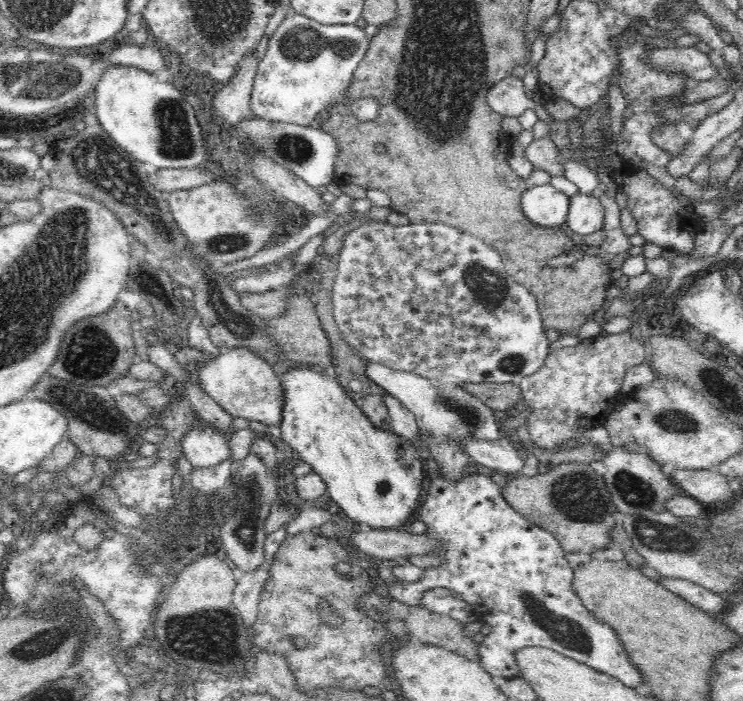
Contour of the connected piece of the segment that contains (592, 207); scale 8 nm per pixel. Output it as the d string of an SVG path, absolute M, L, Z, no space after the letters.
M575 194L570 197L570 206L565 229L584 237L600 230L604 226L605 210L598 198L587 194Z

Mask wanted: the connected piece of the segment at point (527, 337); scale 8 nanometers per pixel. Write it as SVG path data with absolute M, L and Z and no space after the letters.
M370 221L358 228L349 230L339 250L337 275L333 282L332 302L336 324L343 339L347 341L353 352L364 361L382 364L390 369L418 374L428 379L444 379L445 382L462 384L472 382L519 383L528 376L536 374L546 358L548 358L548 337L539 311L536 297L515 278L508 274L501 256L483 240L461 231L459 228L444 223L418 223L406 225L390 225L384 221Z

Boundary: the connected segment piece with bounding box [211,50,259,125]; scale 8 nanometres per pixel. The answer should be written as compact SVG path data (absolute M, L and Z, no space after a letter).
M252 50L244 56L236 74L230 78L218 94L212 94L211 110L229 125L255 116L251 109L251 92L259 63L257 51Z

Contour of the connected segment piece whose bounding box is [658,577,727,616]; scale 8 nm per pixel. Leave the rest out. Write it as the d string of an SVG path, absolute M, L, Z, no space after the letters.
M664 577L658 581L666 590L677 594L680 598L687 600L690 604L706 611L712 616L721 613L726 607L727 602L722 595L694 584L692 581Z

